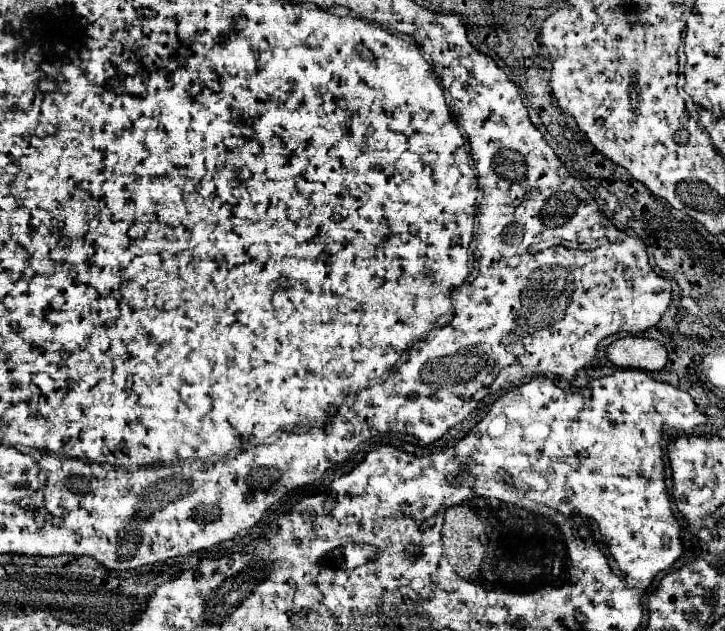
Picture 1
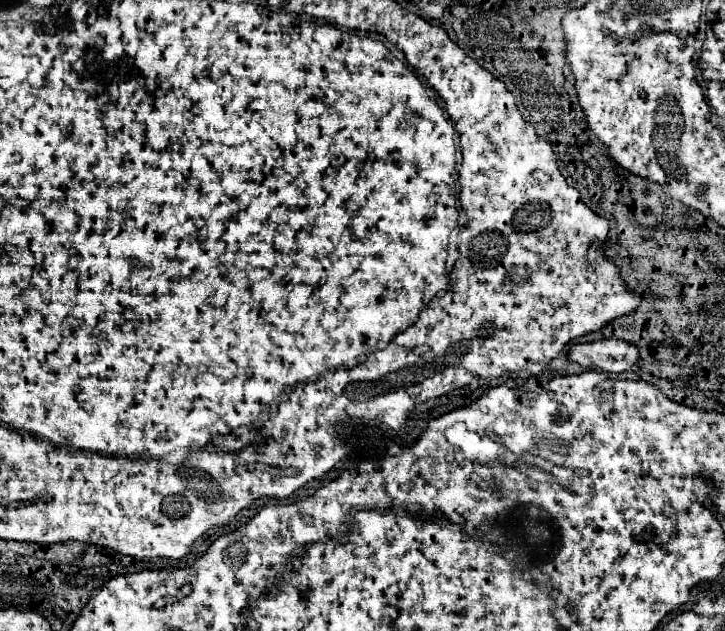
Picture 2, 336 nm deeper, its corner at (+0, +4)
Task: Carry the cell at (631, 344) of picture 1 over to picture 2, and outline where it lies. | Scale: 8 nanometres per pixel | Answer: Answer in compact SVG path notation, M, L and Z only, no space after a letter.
M609 338L589 344L575 344L569 350L569 358L581 366L595 366L603 372L631 370L639 360L639 348L631 342Z

